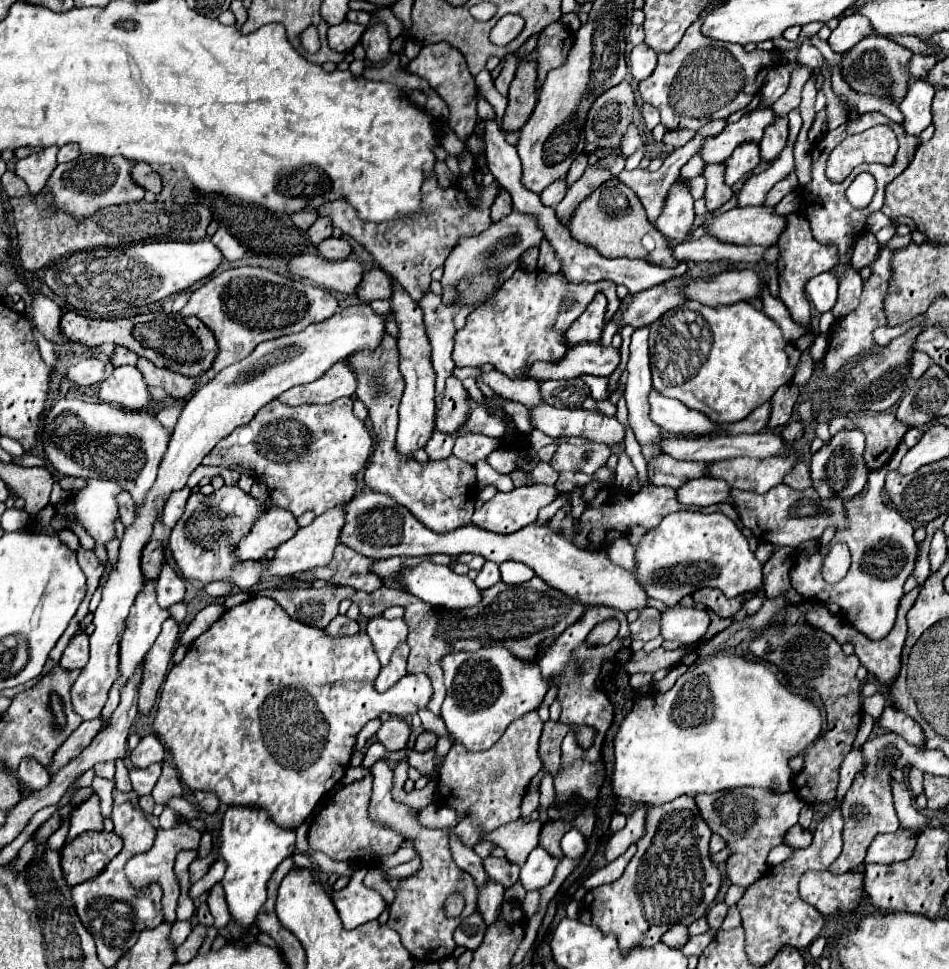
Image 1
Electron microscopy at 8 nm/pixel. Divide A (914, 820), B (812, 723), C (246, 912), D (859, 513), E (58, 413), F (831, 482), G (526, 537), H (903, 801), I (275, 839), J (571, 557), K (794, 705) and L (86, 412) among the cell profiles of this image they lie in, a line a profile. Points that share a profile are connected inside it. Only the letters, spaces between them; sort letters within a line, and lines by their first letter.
A H
B K
C I
D
E L
F
G J

